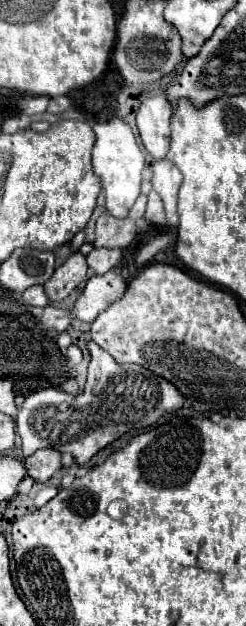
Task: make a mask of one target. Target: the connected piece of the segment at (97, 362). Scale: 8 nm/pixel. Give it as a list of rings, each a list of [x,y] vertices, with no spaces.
[[[91,340],[87,346],[91,352],[91,362],[87,384],[81,396],[71,398],[55,388],[45,388],[27,396],[23,410],[19,410],[17,424],[25,458],[35,454],[39,448],[55,448],[63,454],[73,454],[77,464],[85,464],[117,436],[123,436],[129,430],[151,426],[163,414],[179,410],[185,402],[183,394],[179,394],[179,390],[175,390],[175,386],[171,386],[171,382],[165,378],[155,376],[151,370],[139,364],[123,366],[115,362]]]

